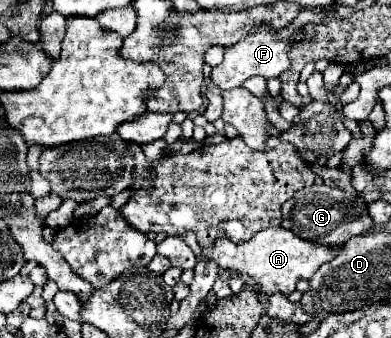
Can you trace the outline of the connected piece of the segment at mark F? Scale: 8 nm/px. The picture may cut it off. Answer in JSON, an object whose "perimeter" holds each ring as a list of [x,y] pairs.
{"perimeter":[[[260,25],[248,37],[244,37],[240,43],[225,49],[222,63],[212,69],[212,81],[220,89],[234,89],[234,87],[240,87],[240,83],[252,75],[262,75],[266,79],[278,77],[282,71],[286,71],[290,67],[290,57],[288,57],[290,45],[300,43],[304,39],[304,35],[306,35],[304,29],[296,29],[290,37],[280,37],[278,31],[270,29],[268,25]]]}

